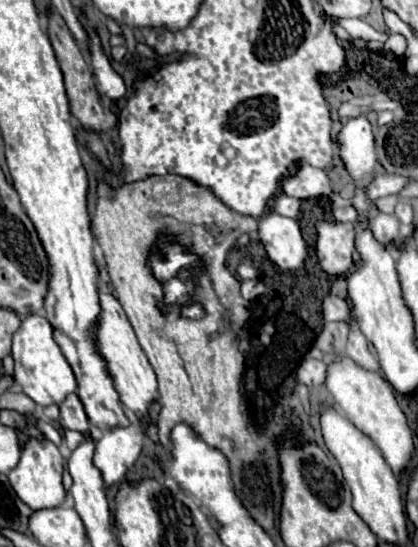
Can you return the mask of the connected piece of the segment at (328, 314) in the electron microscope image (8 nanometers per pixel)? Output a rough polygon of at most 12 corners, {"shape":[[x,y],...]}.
{"shape":[[337,296],[323,300],[325,320],[349,320],[353,312]]}

